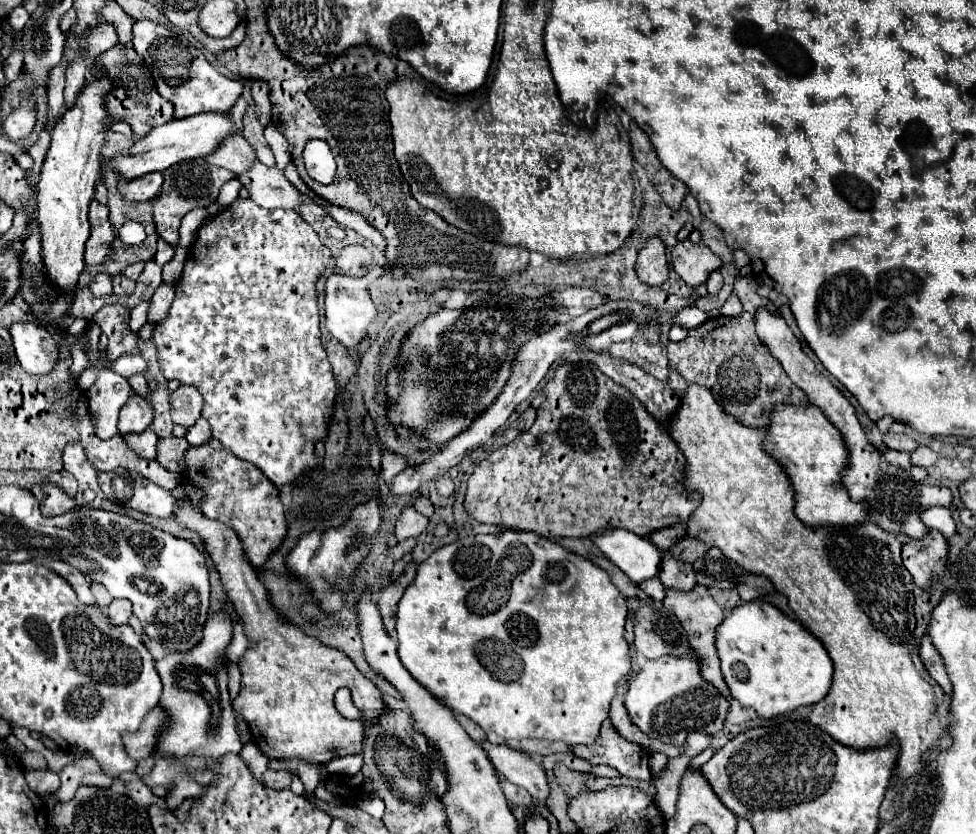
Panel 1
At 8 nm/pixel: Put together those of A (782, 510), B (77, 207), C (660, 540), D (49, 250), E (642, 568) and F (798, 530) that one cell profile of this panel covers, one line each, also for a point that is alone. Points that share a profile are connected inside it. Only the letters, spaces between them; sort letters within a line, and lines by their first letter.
A F
B D
C
E

